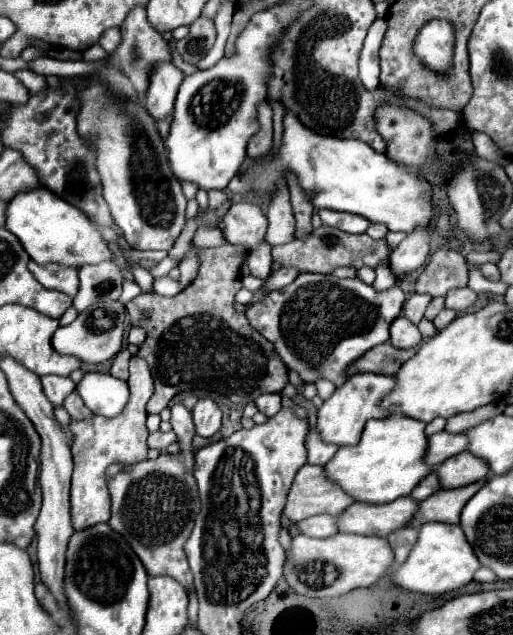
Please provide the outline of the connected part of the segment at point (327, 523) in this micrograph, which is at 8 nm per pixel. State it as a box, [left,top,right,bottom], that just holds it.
[296,516,338,538]

